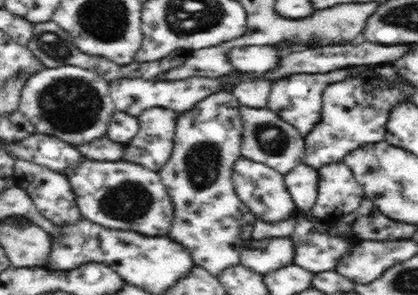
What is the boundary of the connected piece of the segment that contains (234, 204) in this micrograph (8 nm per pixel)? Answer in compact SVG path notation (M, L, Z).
M218 91L176 119L169 161L160 169L161 181L173 199L173 221L168 237L187 248L196 265L218 277L227 267L240 264L241 247L252 239L258 217L236 194L233 166L242 157L240 102L232 92Z

